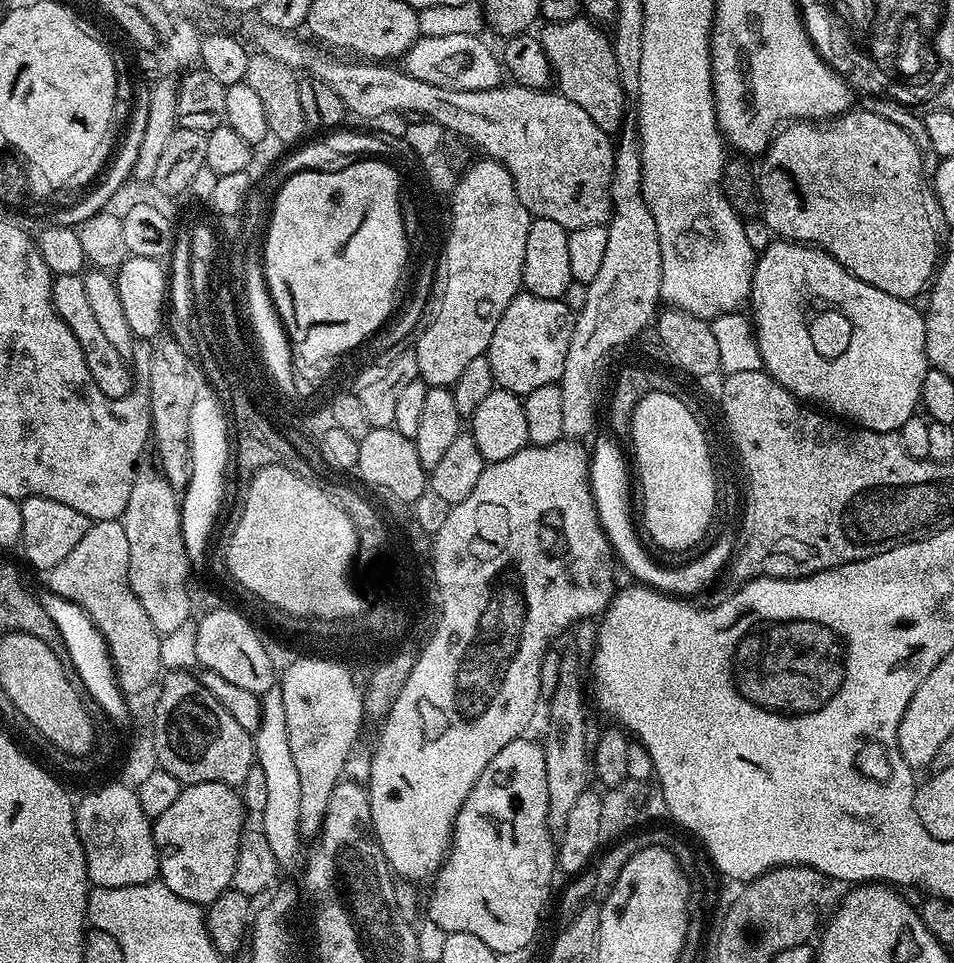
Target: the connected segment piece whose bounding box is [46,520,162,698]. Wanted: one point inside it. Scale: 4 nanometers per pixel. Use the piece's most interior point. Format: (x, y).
(94, 575)

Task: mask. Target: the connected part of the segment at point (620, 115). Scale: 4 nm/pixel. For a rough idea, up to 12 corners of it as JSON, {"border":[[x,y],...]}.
{"border":[[577,18],[538,39],[555,87],[603,132],[626,97],[609,33]]}

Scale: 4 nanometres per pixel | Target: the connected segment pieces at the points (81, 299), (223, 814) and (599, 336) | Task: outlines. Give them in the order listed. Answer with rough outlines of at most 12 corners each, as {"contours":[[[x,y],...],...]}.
{"contours":[[[57,276],[52,304],[74,330],[98,390],[122,398],[133,371],[109,343],[84,277]],[[233,785],[181,787],[155,817],[164,881],[207,906],[232,887],[246,827]],[[637,129],[614,147],[606,255],[575,313],[562,430],[596,420],[607,352],[661,303],[662,246],[642,198]]]}

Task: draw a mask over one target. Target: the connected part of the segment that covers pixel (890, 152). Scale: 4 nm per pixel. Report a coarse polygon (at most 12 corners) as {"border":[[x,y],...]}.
{"border":[[876,112],[792,122],[762,219],[915,301],[938,267],[920,152]]}

